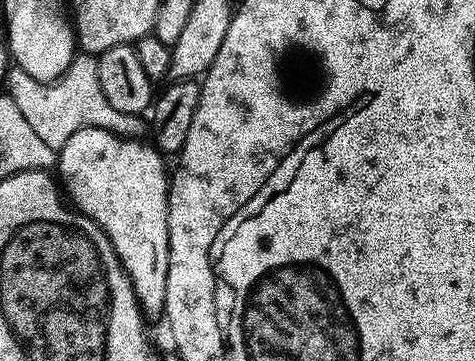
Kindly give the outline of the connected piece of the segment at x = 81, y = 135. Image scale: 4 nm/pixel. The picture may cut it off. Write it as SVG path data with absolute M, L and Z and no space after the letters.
M88 126L75 132L67 140L67 144L63 144L55 167L67 191L68 201L88 218L94 218L105 229L105 234L121 260L121 266L133 284L142 311L149 316L160 315L164 311L167 296L171 174L168 169L165 171L165 162L166 155L162 154L156 145L149 143L148 146L145 140L121 138L103 128Z

